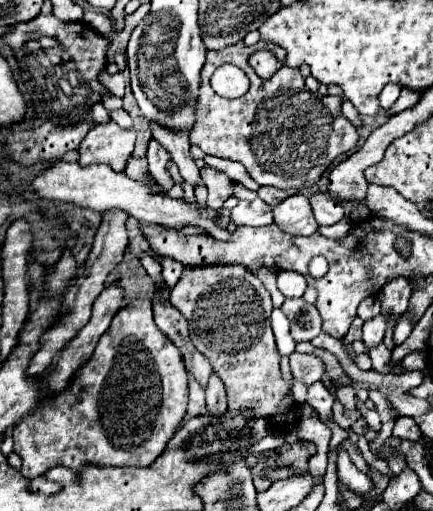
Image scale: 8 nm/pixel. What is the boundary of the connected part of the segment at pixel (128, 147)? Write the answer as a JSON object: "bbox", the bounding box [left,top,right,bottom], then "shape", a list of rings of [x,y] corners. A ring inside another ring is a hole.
{"bbox":[80,121,136,171],"shape":[[[114,121],[106,125],[96,125],[88,131],[88,135],[80,143],[80,165],[104,163],[108,167],[118,167],[118,171],[126,169],[126,159],[134,151],[136,133],[134,129],[120,129]]]}

